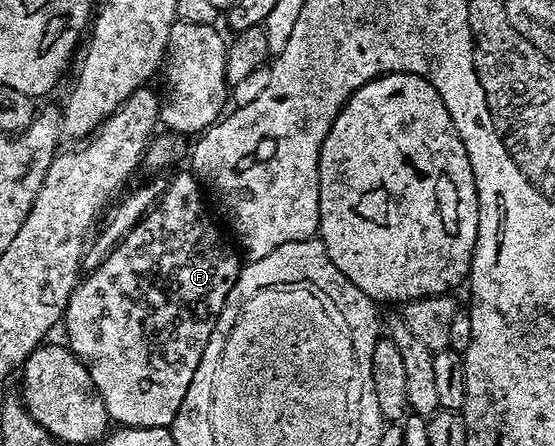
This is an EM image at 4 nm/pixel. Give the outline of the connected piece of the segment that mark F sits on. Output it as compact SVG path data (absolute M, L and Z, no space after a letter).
M190 171L179 172L170 181L166 181L162 196L155 202L155 207L150 208L125 234L122 240L109 255L103 259L101 266L90 269L76 284L73 294L67 303L67 312L61 321L62 327L67 327L67 340L75 357L89 370L89 378L93 378L93 386L101 394L105 402L108 417L116 425L124 428L171 428L174 425L174 415L181 407L181 398L185 398L185 390L189 390L189 382L193 382L193 370L197 370L197 362L201 362L201 354L205 350L205 342L209 342L209 334L216 332L215 323L221 310L227 307L227 300L231 297L233 286L239 277L241 256L234 247L231 248L223 241L217 225L211 221L207 208L203 205L203 192L198 180Z

